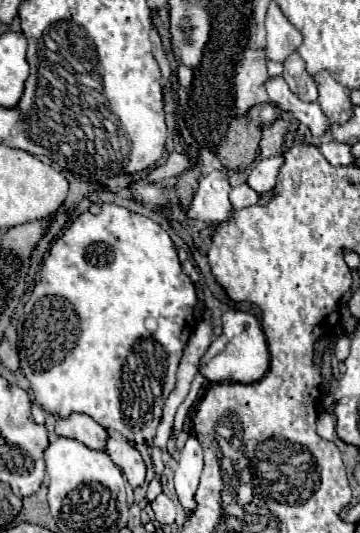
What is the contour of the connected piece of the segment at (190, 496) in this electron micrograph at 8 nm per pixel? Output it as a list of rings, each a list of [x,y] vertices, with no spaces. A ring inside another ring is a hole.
[[[190,436],[180,452],[178,468],[174,472],[174,486],[178,500],[188,512],[192,512],[192,508],[196,506],[194,492],[198,488],[200,472],[202,472],[202,446],[194,436]]]

